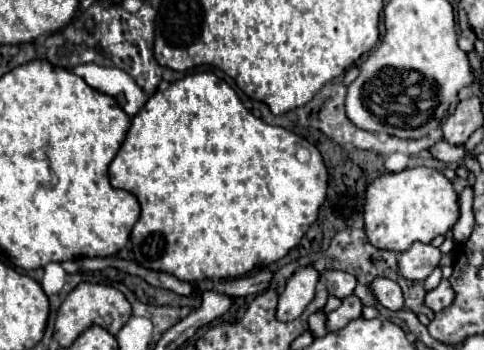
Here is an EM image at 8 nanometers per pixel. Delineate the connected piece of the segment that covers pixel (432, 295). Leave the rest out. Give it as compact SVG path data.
M443 279L437 289L429 291L429 293L425 295L425 305L427 305L431 311L439 313L439 311L443 311L445 307L449 307L449 305L453 303L453 299L455 299L453 289L449 287L449 281Z

